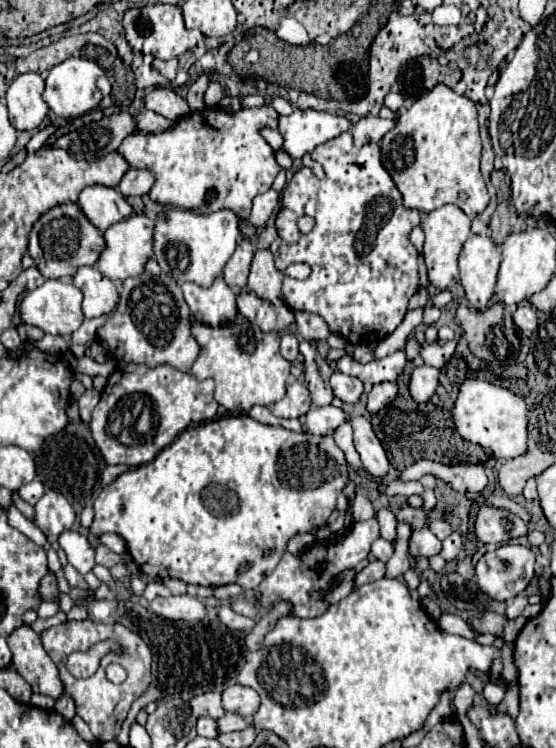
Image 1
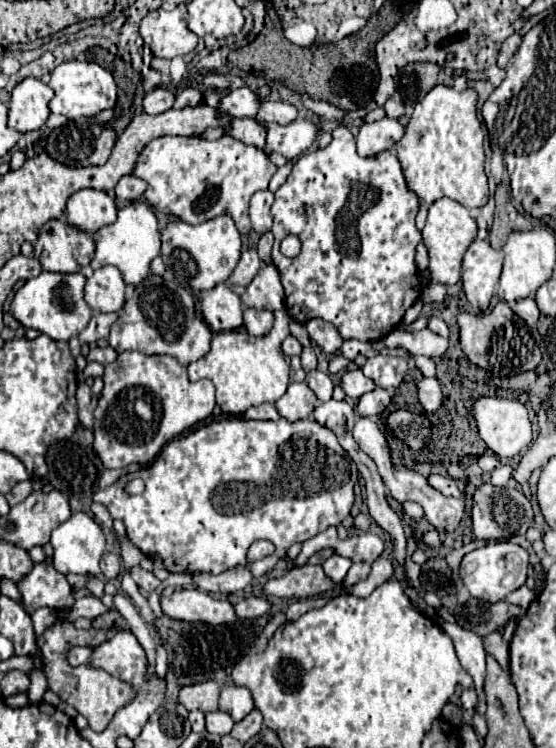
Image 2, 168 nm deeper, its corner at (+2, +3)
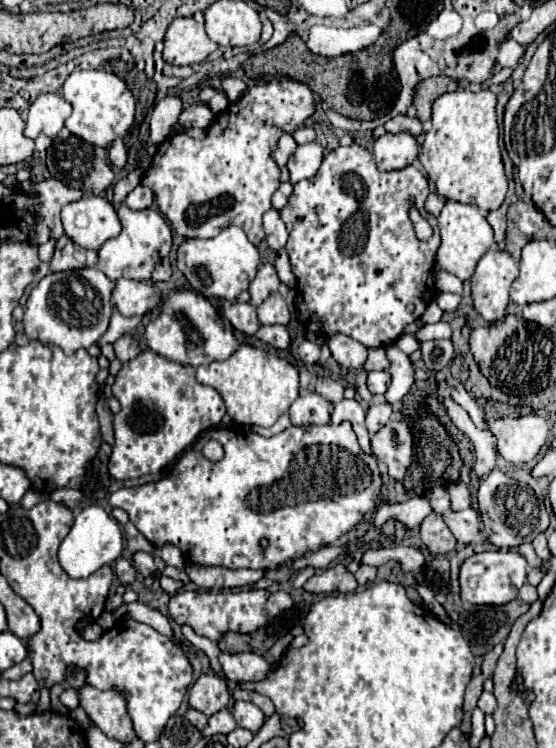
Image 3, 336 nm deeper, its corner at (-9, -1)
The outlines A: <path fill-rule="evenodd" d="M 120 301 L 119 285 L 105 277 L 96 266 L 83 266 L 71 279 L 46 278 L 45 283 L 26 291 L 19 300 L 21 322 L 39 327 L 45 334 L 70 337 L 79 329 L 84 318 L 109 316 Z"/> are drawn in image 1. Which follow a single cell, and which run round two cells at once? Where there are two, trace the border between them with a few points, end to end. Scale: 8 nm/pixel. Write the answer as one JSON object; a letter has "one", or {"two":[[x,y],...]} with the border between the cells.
{"A":{"two":[[71,279],[82,293],[81,310],[84,317]]}}

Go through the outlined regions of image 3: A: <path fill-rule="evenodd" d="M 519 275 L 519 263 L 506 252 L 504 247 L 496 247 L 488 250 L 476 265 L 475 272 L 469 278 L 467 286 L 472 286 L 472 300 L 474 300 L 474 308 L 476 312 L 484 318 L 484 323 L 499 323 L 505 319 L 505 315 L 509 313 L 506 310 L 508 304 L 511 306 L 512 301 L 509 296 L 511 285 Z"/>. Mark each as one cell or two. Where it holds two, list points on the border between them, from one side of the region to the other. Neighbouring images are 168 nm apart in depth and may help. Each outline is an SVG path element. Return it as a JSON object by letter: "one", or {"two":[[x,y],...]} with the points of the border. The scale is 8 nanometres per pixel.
{"A":"one"}

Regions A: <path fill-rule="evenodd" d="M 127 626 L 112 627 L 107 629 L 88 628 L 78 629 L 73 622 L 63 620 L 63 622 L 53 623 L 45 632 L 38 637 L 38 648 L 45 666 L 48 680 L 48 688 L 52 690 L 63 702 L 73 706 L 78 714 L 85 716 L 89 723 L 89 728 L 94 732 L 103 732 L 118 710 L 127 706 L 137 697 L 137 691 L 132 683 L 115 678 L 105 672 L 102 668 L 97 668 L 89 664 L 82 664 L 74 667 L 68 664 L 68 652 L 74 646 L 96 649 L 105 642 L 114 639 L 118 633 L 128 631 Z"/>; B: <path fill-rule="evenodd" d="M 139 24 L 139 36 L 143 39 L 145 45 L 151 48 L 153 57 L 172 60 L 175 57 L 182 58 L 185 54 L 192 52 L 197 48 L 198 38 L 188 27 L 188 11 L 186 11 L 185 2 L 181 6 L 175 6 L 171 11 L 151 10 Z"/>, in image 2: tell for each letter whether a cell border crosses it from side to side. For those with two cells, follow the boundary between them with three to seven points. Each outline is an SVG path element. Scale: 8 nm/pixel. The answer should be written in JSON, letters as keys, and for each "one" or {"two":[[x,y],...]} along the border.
{"A":"one","B":"one"}

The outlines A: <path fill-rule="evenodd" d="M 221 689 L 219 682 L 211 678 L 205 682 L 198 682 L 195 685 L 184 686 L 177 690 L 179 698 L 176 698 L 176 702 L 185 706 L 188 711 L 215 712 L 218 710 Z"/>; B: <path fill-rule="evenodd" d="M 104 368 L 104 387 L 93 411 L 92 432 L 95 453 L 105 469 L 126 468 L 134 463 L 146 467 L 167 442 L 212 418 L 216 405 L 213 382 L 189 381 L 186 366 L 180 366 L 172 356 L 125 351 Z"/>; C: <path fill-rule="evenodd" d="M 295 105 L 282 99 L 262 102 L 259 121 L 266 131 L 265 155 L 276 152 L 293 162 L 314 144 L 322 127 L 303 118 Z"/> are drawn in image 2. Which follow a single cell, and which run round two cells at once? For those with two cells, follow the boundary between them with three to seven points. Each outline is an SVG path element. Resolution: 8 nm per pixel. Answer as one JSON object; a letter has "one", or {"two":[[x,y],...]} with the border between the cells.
{"A":"one","B":"one","C":{"two":[[299,114],[287,124],[279,124],[275,121],[261,122]]}}

